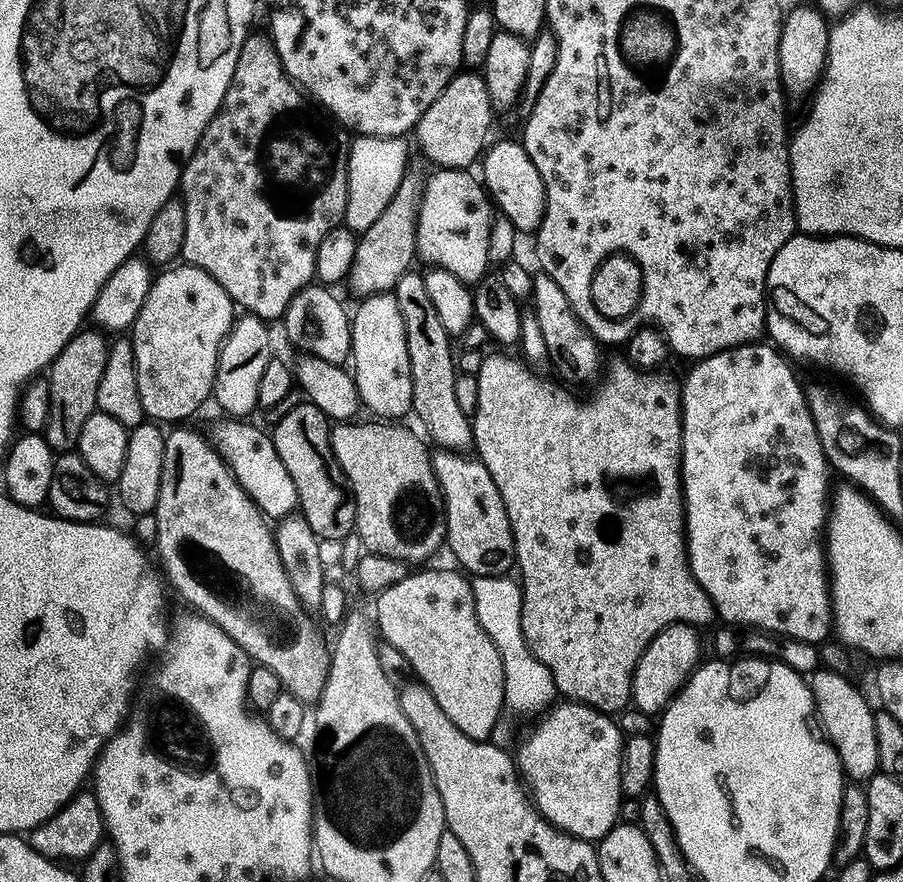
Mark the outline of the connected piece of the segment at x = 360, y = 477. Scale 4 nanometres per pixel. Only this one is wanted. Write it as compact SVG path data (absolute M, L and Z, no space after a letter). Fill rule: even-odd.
M336 422L331 425L332 459L340 467L343 479L356 505L355 535L373 556L400 560L409 566L420 566L446 544L442 497L432 469L430 448L427 448L408 428L399 428L396 422Z

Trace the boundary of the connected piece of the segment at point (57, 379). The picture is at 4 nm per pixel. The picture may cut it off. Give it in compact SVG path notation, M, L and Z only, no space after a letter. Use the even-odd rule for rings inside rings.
M81 330L72 336L70 342L62 346L62 350L52 360L46 372L50 410L42 435L56 454L71 452L79 445L86 418L90 418L90 414L97 411L98 386L106 370L110 344L109 341L104 341L106 336L103 331L91 331Z

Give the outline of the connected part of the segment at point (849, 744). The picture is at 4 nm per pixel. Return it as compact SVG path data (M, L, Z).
M819 667L810 676L814 716L819 727L824 727L823 735L832 745L840 765L844 767L845 777L852 782L867 782L877 775L878 742L874 739L874 718L876 712L868 705L868 700L851 684L848 676Z

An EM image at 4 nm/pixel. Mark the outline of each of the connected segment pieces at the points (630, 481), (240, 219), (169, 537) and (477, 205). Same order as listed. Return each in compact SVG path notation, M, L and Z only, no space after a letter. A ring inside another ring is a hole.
M485 355L481 362L481 368L475 374L478 382L478 406L476 413L470 417L472 424L472 439L474 441L475 455L484 463L486 470L490 470L490 474L494 478L494 486L498 486L498 494L502 494L502 502L506 514L510 518L510 530L514 538L514 550L516 551L515 567L520 568L519 583L522 585L524 597L522 598L522 634L524 641L528 643L528 649L536 656L540 657L540 661L546 666L546 670L550 670L550 674L556 683L557 693L565 701L575 702L578 704L589 704L592 708L597 708L600 712L609 714L619 714L629 707L632 699L632 675L638 666L638 658L642 658L642 654L646 650L646 646L650 646L650 642L655 636L666 626L671 624L691 624L693 626L701 626L700 624L708 624L714 620L714 609L712 600L706 594L706 590L702 590L702 586L694 578L694 574L688 565L688 550L684 539L684 493L680 491L680 443L682 442L682 426L680 425L680 389L681 385L676 384L670 377L664 373L664 370L641 370L628 363L627 359L620 358L616 360L608 368L608 373L604 376L604 381L600 384L600 389L593 394L589 400L579 400L576 396L571 396L564 388L559 388L556 384L551 384L548 380L543 380L542 375L537 374L531 367L524 362L523 359L516 356L489 356Z
M248 35L238 54L238 62L234 66L230 86L220 103L220 111L200 135L200 141L196 143L191 158L183 165L178 185L178 196L184 202L186 214L186 234L180 247L183 259L196 268L206 270L206 274L210 274L210 278L214 278L214 282L218 282L218 286L226 290L233 305L240 307L241 304L245 313L257 316L265 322L279 321L288 309L294 294L298 294L313 283L318 245L322 243L322 238L326 238L331 228L337 227L343 221L348 201L348 149L345 141L342 142L336 136L327 136L326 133L311 128L304 121L304 108L300 105L300 96L302 97L301 89L285 74L271 39L267 35Z
M176 426L173 432L169 431L164 438L164 457L162 458L162 482L158 490L158 502L156 503L156 511L154 519L156 519L156 552L160 555L160 560L164 563L163 579L189 604L189 609L195 610L199 615L213 620L222 631L236 643L257 665L268 668L279 678L280 687L285 692L294 694L294 698L298 698L306 706L312 706L317 703L323 688L326 686L328 671L331 668L332 653L329 645L324 645L324 640L320 637L318 629L312 625L313 617L300 604L298 597L295 596L294 590L291 588L290 578L287 577L286 570L279 558L279 552L276 549L276 537L273 529L270 527L269 521L263 512L252 503L250 497L240 488L239 482L232 477L232 469L224 463L220 453L207 439L204 440L192 428L184 428L188 426ZM192 552L196 552L196 556L200 559L200 564L191 564L188 559L191 558Z
M438 168L425 179L416 220L416 252L428 266L446 269L472 286L487 273L487 250L494 210L483 183L467 169Z

